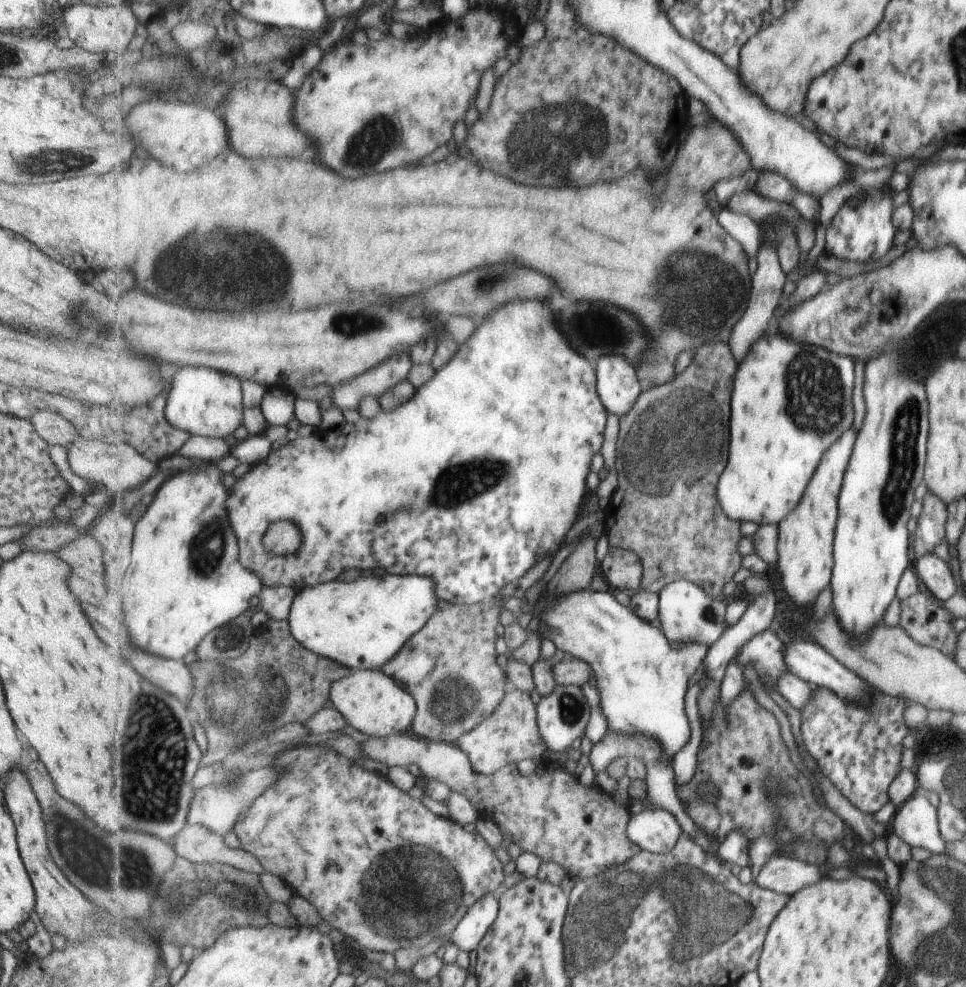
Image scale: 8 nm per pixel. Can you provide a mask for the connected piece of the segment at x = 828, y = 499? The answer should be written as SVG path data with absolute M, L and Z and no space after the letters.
M846 430L842 438L826 452L818 474L814 474L814 482L806 485L804 498L786 515L779 526L778 564L776 571L782 580L782 586L798 606L814 604L816 596L828 586L832 570L832 540L834 526L838 518L836 500L842 486L843 476L848 466L848 458L852 454L856 430Z

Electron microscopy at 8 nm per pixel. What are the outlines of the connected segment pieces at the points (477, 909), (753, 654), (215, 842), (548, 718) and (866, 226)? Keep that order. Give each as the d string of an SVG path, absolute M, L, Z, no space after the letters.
M490 893L469 908L452 938L460 950L468 953L478 950L481 940L498 920L501 911L500 898L501 894Z
M767 630L747 644L736 657L743 664L744 670L748 665L756 665L763 681L772 680L777 689L778 679L789 671L785 663L784 649L778 634Z
M190 825L176 837L179 856L198 864L221 862L256 874L267 872L265 863L242 848L235 850L226 844L226 838L204 825Z
M558 684L556 690L548 696L542 696L537 705L539 710L539 725L543 739L546 740L550 750L564 752L574 746L578 738L584 738L589 727L592 707L586 698L584 690L579 686L564 686Z
M870 188L866 194L866 198L862 198L862 204L860 206L848 207L845 204L838 210L836 215L831 221L831 224L826 230L825 249L824 252L828 255L834 254L834 256L844 260L856 260L857 262L863 262L866 264L866 260L880 260L890 248L892 248L892 242L894 242L894 234L896 234L896 226L892 226L892 194L886 192L886 190L876 190L876 188Z

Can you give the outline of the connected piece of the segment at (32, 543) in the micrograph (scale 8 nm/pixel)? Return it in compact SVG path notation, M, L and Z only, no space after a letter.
M66 524L40 526L33 528L32 531L17 539L17 541L24 543L24 550L26 551L50 551L51 553L57 553L64 545L82 536L83 532L83 530L77 529L76 526L68 526Z

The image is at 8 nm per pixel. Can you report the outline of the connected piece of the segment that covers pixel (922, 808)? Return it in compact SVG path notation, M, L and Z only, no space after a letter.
M918 792L895 811L892 826L894 832L911 847L922 847L933 855L945 852L945 840L941 837L937 821L937 808Z

